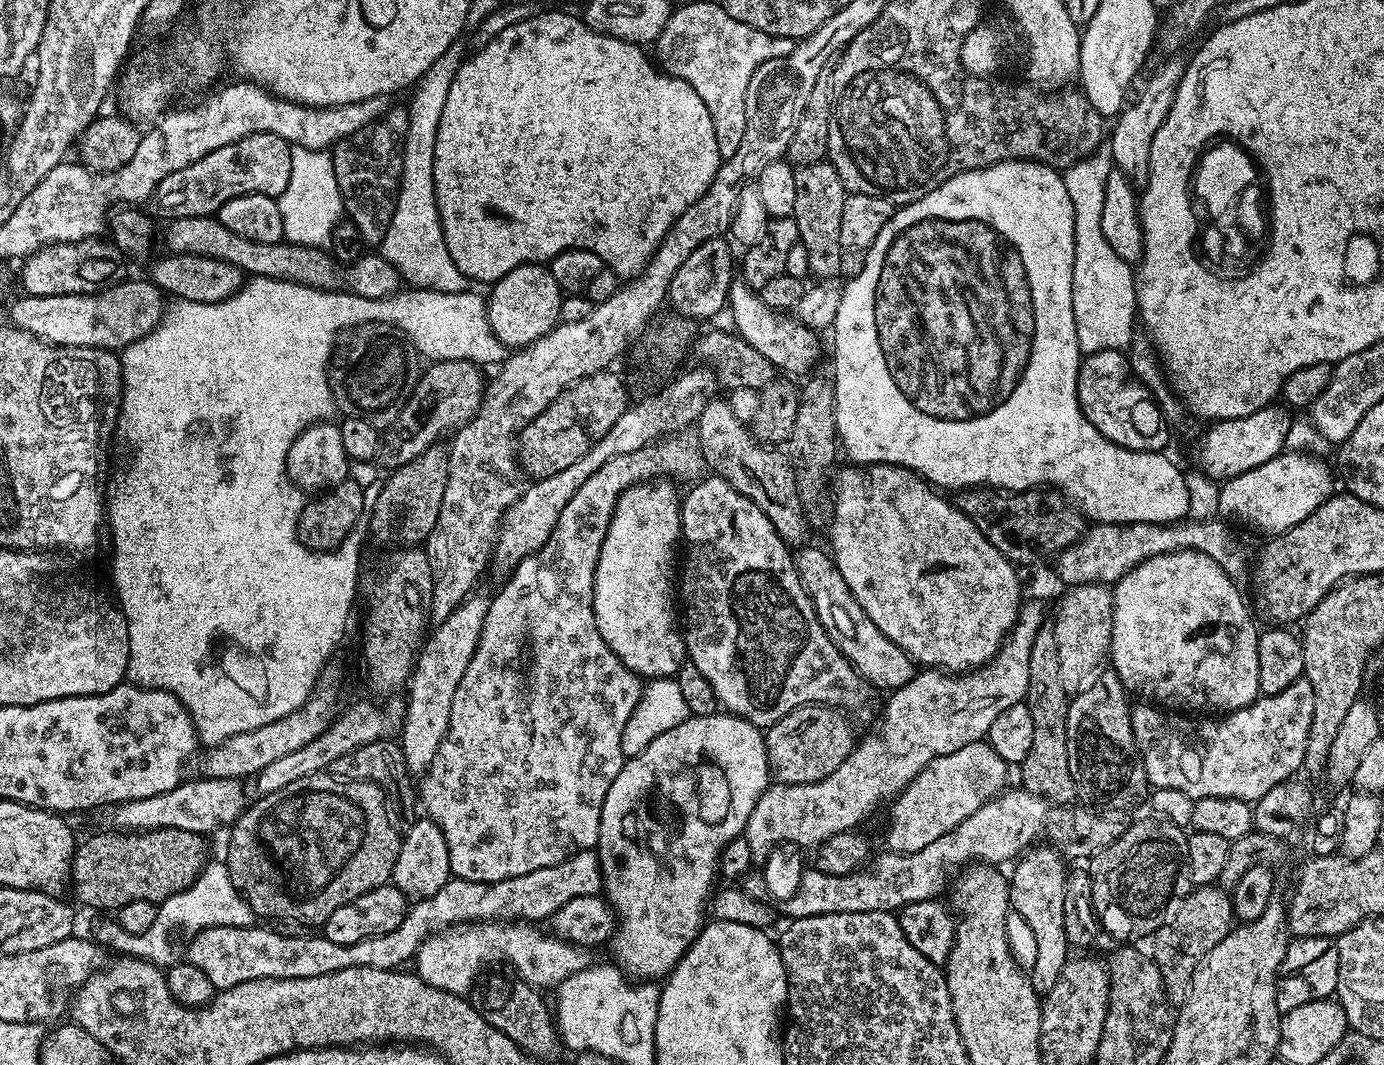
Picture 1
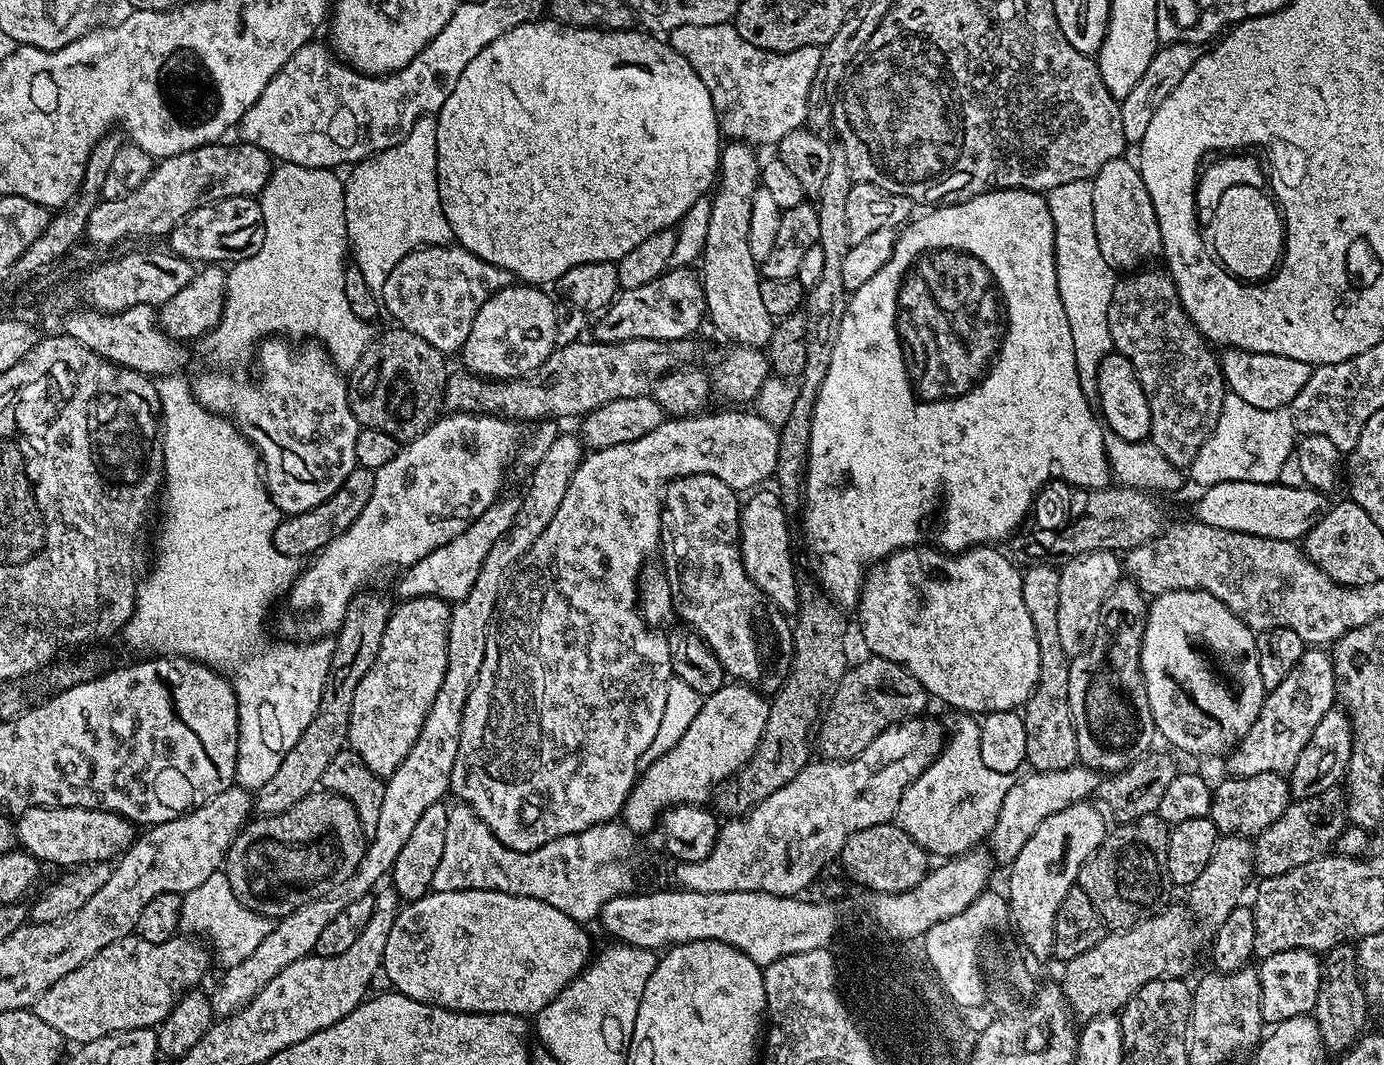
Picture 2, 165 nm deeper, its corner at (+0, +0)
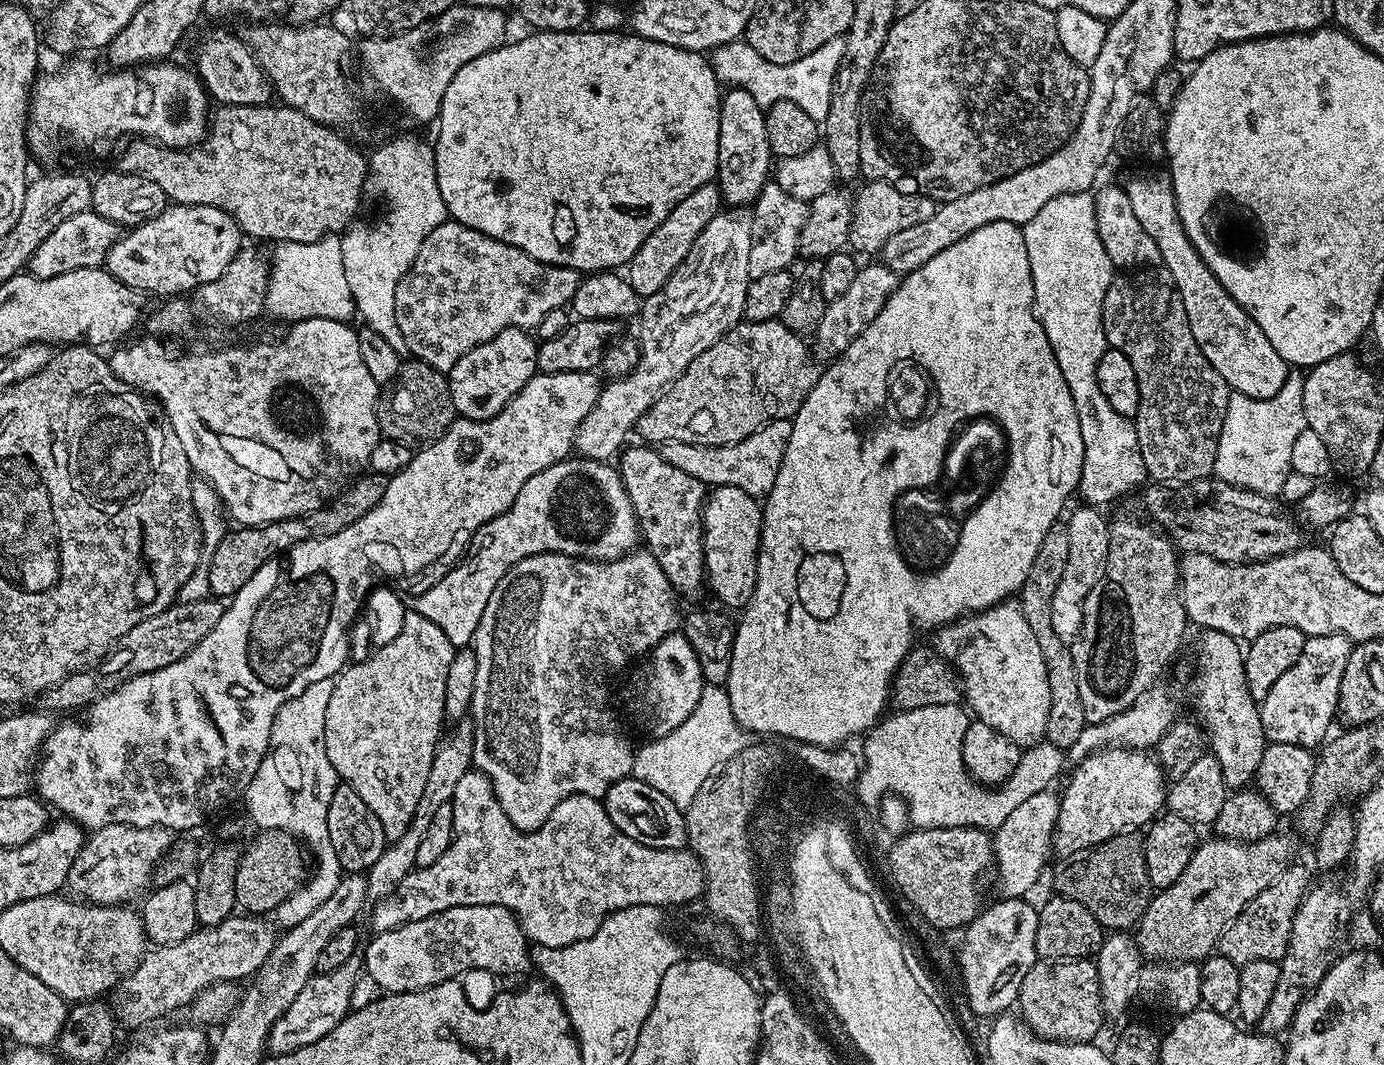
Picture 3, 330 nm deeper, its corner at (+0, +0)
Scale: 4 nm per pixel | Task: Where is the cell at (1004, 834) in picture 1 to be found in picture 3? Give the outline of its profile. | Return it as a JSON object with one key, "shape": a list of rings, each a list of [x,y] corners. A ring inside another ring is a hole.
{"shape":[[[1157,682],[1140,694],[1138,701],[1134,702],[1134,706],[1127,708],[1126,711],[1122,711],[1122,713],[1116,714],[1113,718],[1108,718],[1104,722],[1085,723],[1082,732],[1078,734],[1077,741],[1071,748],[1067,749],[1067,759],[1071,763],[1079,764],[1086,757],[1092,756],[1093,753],[1109,747],[1147,751],[1156,746],[1177,718],[1175,698],[1170,695],[1169,688],[1163,682]]]}

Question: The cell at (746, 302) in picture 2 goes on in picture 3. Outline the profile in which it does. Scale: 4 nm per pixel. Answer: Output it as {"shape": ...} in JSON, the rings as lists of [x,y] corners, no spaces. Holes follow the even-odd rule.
{"shape":[[[728,88],[720,98],[720,121],[718,122],[718,166],[715,179],[720,186],[720,199],[728,206],[755,205],[758,194],[769,183],[774,168],[774,157],[770,150],[770,138],[766,138],[765,109],[754,102],[754,97],[741,88]]]}

